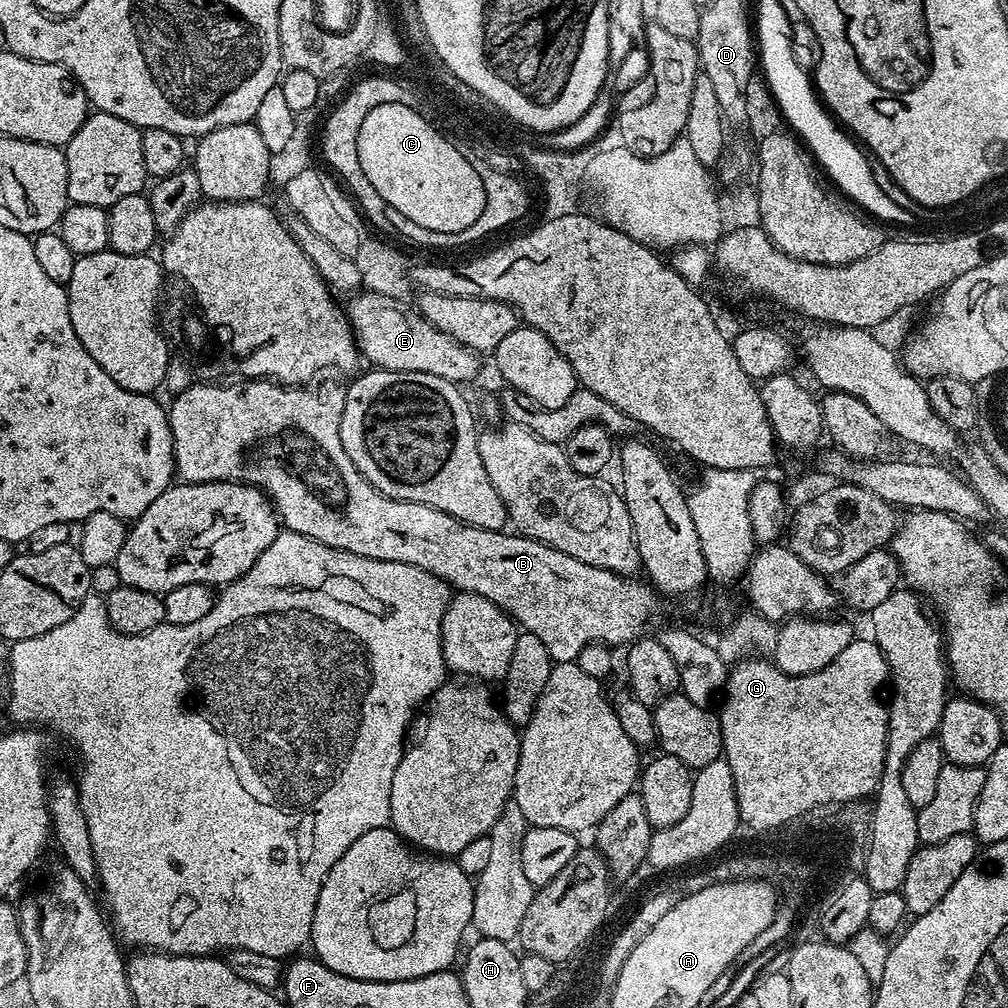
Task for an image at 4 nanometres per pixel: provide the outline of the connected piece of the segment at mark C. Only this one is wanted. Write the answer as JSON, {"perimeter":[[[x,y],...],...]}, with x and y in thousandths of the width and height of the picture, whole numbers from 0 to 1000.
{"perimeter":[[[407,105],[385,107],[381,111],[370,114],[368,119],[361,119],[358,123],[362,130],[367,129],[355,140],[355,158],[365,163],[367,173],[373,187],[379,188],[383,196],[397,205],[397,210],[405,210],[409,218],[417,218],[417,222],[425,222],[425,226],[460,226],[460,222],[468,222],[472,218],[472,210],[476,210],[476,202],[480,202],[480,190],[476,190],[476,179],[472,179],[472,171],[417,119],[418,114],[408,115]]]}

